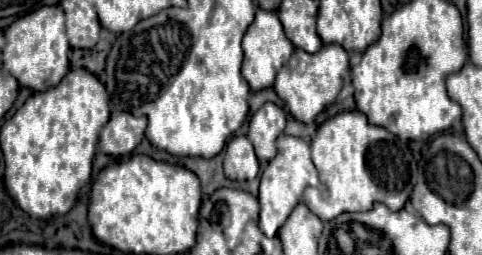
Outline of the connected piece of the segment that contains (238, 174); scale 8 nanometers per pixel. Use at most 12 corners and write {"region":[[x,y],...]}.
{"region":[[234,136],[224,152],[230,180],[254,180],[260,170],[252,142]]}

